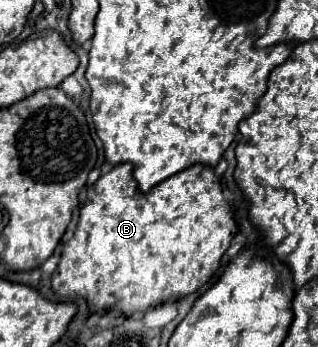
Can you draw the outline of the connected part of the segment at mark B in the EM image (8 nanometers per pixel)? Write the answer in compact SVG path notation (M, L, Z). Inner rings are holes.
M117 164L113 166L107 174L103 174L93 186L87 188L87 200L81 208L81 216L79 216L79 224L77 230L73 234L73 238L65 244L65 250L61 254L61 262L53 274L53 290L59 296L67 296L67 298L75 298L75 296L83 296L91 308L91 312L101 312L101 310L121 310L123 314L141 314L147 312L149 306L157 306L163 304L167 300L179 300L195 290L199 290L219 268L219 260L221 256L227 252L227 248L231 246L231 240L237 234L237 224L235 218L231 214L231 206L227 204L225 196L223 196L223 188L221 188L221 178L215 176L215 168L213 166L205 166L205 164L193 164L177 174L173 174L171 178L159 182L157 186L153 186L149 192L141 192L135 186L135 178L133 178L133 164Z

